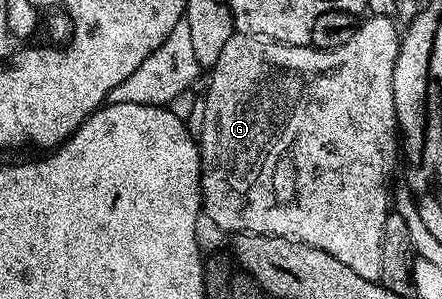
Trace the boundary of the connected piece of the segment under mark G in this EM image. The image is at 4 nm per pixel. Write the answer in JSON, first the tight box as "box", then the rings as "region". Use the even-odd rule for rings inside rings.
{"box":[200,17,400,282],"region":[[[393,17],[389,18],[370,18],[366,23],[359,25],[354,31],[352,40],[335,50],[319,50],[313,45],[308,46],[285,46],[279,42],[268,42],[260,38],[247,38],[246,35],[235,33],[233,38],[224,44],[216,64],[209,71],[210,83],[206,86],[206,107],[202,110],[202,138],[200,134],[200,153],[202,156],[202,209],[205,217],[210,217],[222,230],[230,230],[231,235],[236,234],[267,234],[277,238],[291,238],[294,242],[303,242],[312,248],[320,248],[328,252],[328,256],[336,256],[340,264],[348,264],[352,272],[364,276],[370,282],[377,282],[380,276],[380,248],[382,247],[382,237],[384,236],[384,220],[392,206],[392,194],[388,187],[391,185],[390,173],[394,170],[394,161],[400,158],[400,131],[398,129],[398,117],[394,107],[394,93],[392,92],[392,72],[396,64],[398,55],[398,43],[400,41],[400,30]]]}

